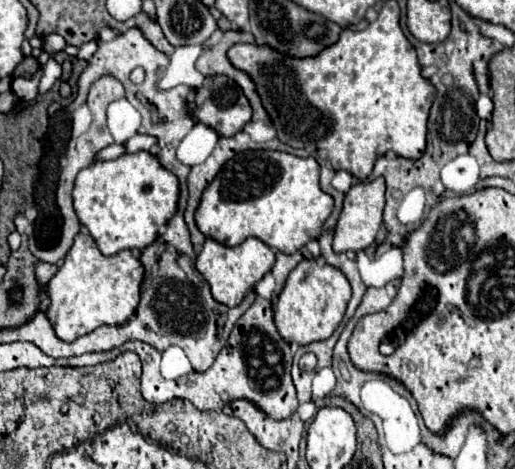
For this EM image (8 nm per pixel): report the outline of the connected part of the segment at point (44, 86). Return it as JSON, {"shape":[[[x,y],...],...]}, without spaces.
{"shape":[[[50,54],[50,60],[44,64],[44,72],[42,72],[42,78],[40,78],[40,84],[38,84],[38,92],[46,94],[52,88],[52,84],[60,78],[60,74],[62,74],[62,68]]]}

